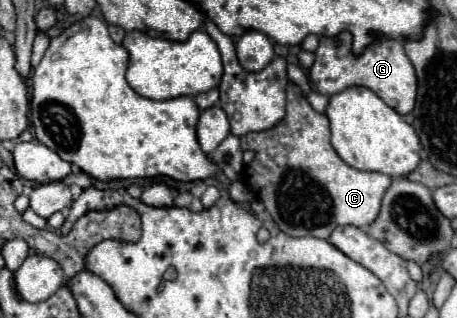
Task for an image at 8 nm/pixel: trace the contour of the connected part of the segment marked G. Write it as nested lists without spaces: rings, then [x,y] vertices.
[[[341,31],[335,37],[319,37],[315,63],[309,69],[309,79],[315,83],[317,91],[321,95],[335,95],[347,87],[367,87],[399,115],[407,115],[409,111],[413,111],[417,95],[417,77],[409,57],[403,51],[403,41],[375,35],[375,39],[363,49],[361,55],[355,55],[351,47],[353,35],[349,31]]]

